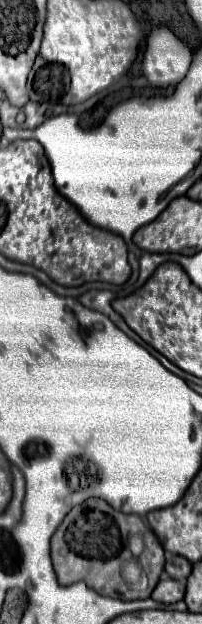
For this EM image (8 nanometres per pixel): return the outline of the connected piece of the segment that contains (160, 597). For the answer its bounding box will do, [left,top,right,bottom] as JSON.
[151,577,185,605]

